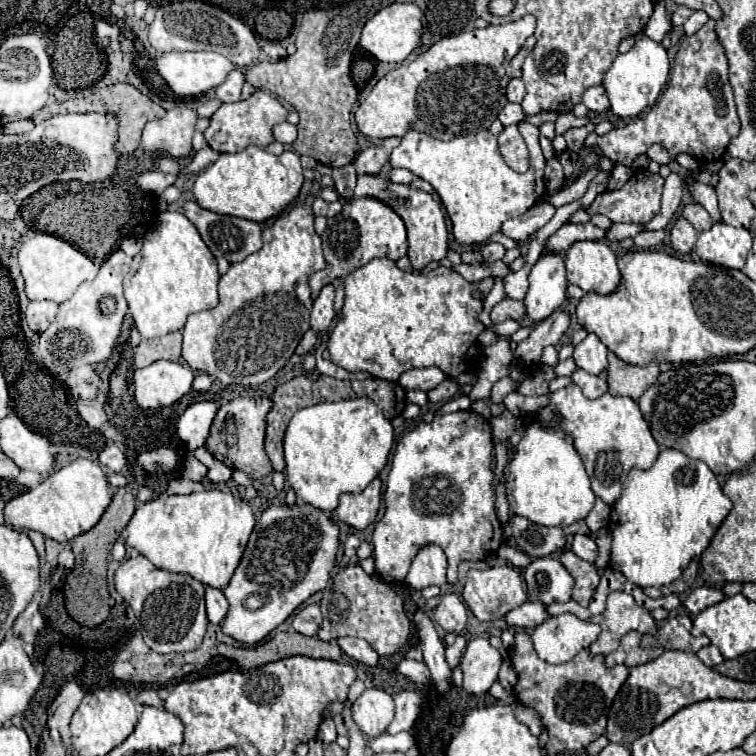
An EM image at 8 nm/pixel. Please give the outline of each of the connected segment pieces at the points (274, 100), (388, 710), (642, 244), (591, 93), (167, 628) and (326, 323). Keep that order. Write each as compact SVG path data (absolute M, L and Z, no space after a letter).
M256 89L250 99L238 103L224 103L210 119L210 127L204 131L208 145L218 153L236 153L246 149L248 145L258 145L266 149L274 143L274 127L284 123L288 117L288 109L280 103L278 97Z
M366 689L352 705L352 719L368 737L378 737L394 719L394 701L382 689Z
M662 229L660 231L642 231L634 237L634 245L638 249L650 249L650 247L660 245L664 241L664 237L666 237L666 231L662 231Z
M600 85L600 87L590 87L590 89L584 93L582 103L584 103L590 111L594 111L594 113L602 113L602 111L606 111L606 109L610 107L610 101L608 101L606 91L604 91L602 85Z
M136 555L124 561L114 575L116 591L132 607L142 621L144 643L156 653L188 653L200 647L206 633L204 585L182 573L166 573L156 569L146 557Z
M326 285L320 291L320 295L314 299L314 307L312 307L312 313L310 313L310 327L316 333L324 333L330 327L330 323L334 319L332 303L334 303L334 287Z

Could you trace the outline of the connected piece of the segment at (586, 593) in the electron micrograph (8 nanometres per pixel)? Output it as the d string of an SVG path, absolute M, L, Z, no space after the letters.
M570 549L560 553L560 563L564 565L564 569L572 575L574 579L574 589L572 589L572 599L576 603L580 603L582 607L588 607L590 597L594 595L598 583L600 583L600 575L596 571L596 567L580 557L576 557Z

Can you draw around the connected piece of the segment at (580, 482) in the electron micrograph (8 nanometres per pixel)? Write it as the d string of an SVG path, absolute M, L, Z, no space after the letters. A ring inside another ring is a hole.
M532 417L526 423L516 453L508 463L506 497L516 515L546 527L566 527L574 521L586 519L596 499L584 463L574 445L566 439L566 431L554 423L546 425L546 421L538 417Z

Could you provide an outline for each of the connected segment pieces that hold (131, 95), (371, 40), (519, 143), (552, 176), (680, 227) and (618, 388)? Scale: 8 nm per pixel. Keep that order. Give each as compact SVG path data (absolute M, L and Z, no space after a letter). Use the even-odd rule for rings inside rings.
M116 83L110 87L102 87L100 91L96 91L94 95L86 97L86 99L72 99L66 103L52 103L48 105L42 115L44 117L52 117L58 113L82 113L82 111L114 111L118 115L120 121L120 129L118 129L118 143L116 143L116 151L122 153L134 153L134 149L140 145L140 137L142 137L142 129L148 121L152 119L160 119L162 115L166 115L166 109L162 109L158 103L154 103L152 99L148 99L146 95L142 95L136 87L126 85L126 83Z
M392 3L366 21L360 45L382 63L402 63L418 45L424 33L422 11L416 3Z
M504 127L504 131L498 135L498 147L504 161L514 171L522 173L528 169L528 149L518 127Z
M558 159L546 161L544 177L546 177L548 189L558 189L558 187L562 187L562 183L564 183L564 173L562 173L562 165L560 165Z
M678 219L670 231L670 241L674 251L678 253L690 253L694 249L694 243L698 239L698 231L686 221L686 219Z
M614 353L608 355L608 387L612 395L628 395L634 401L658 379L660 367L658 363L648 365L630 365L620 361Z

